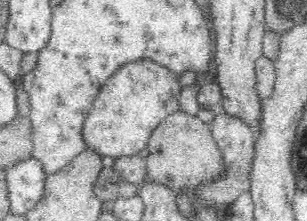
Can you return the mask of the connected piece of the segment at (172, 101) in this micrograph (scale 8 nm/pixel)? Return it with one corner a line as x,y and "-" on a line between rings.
141,57
125,63
105,79
93,97
84,123
86,145
92,145
103,157
121,158
143,154
151,131
165,115
178,108
181,89
181,72
161,65
156,58

